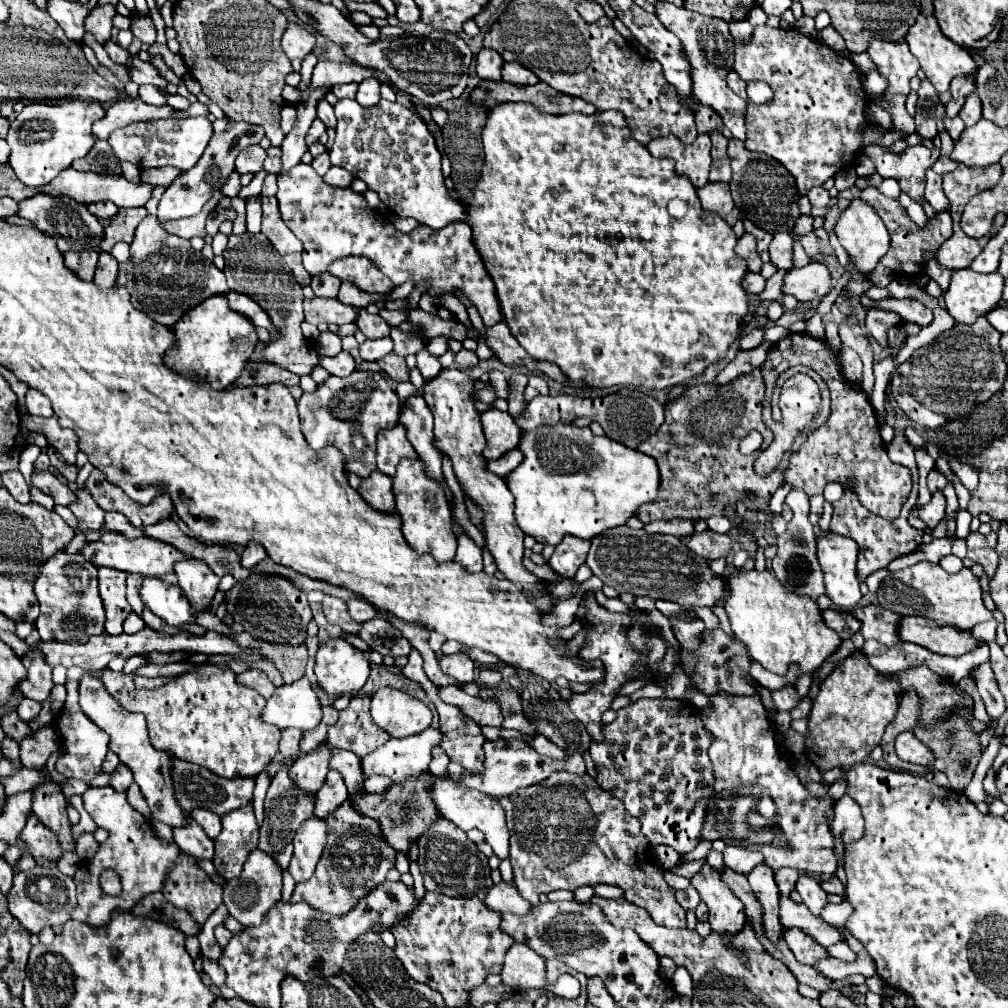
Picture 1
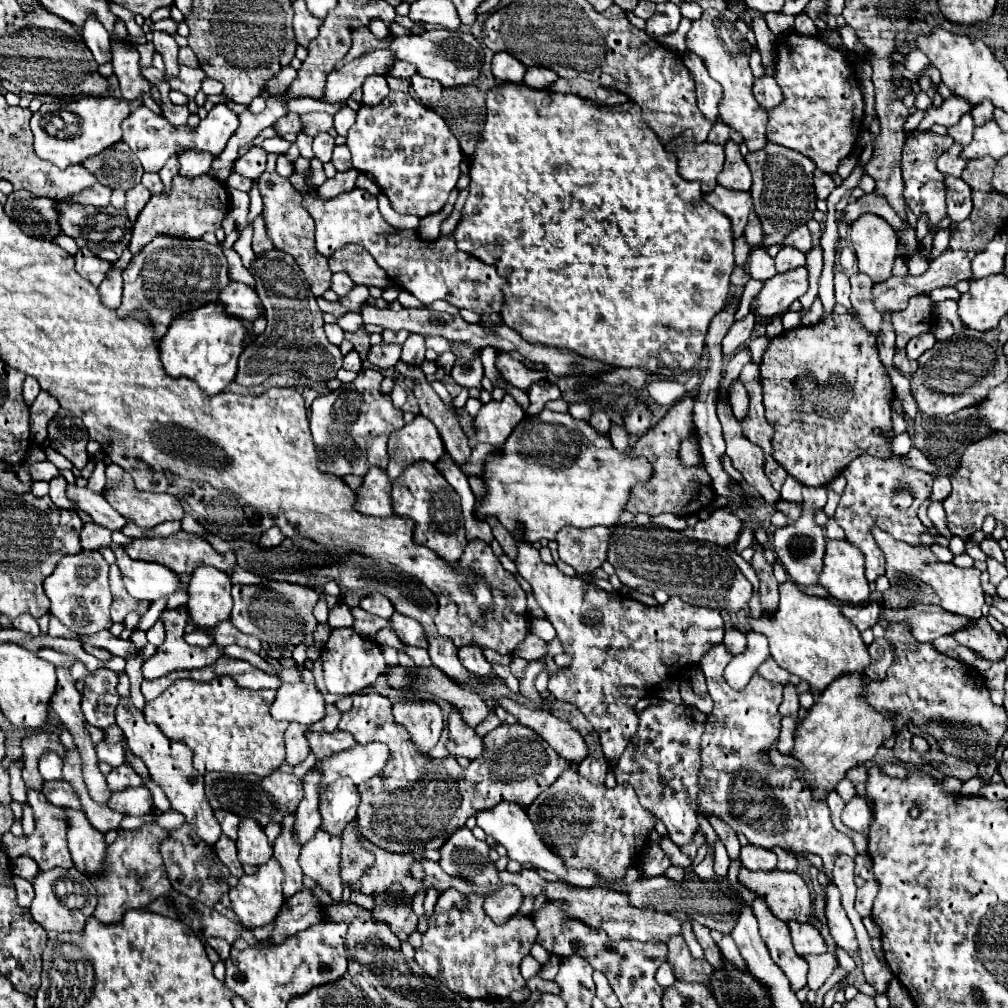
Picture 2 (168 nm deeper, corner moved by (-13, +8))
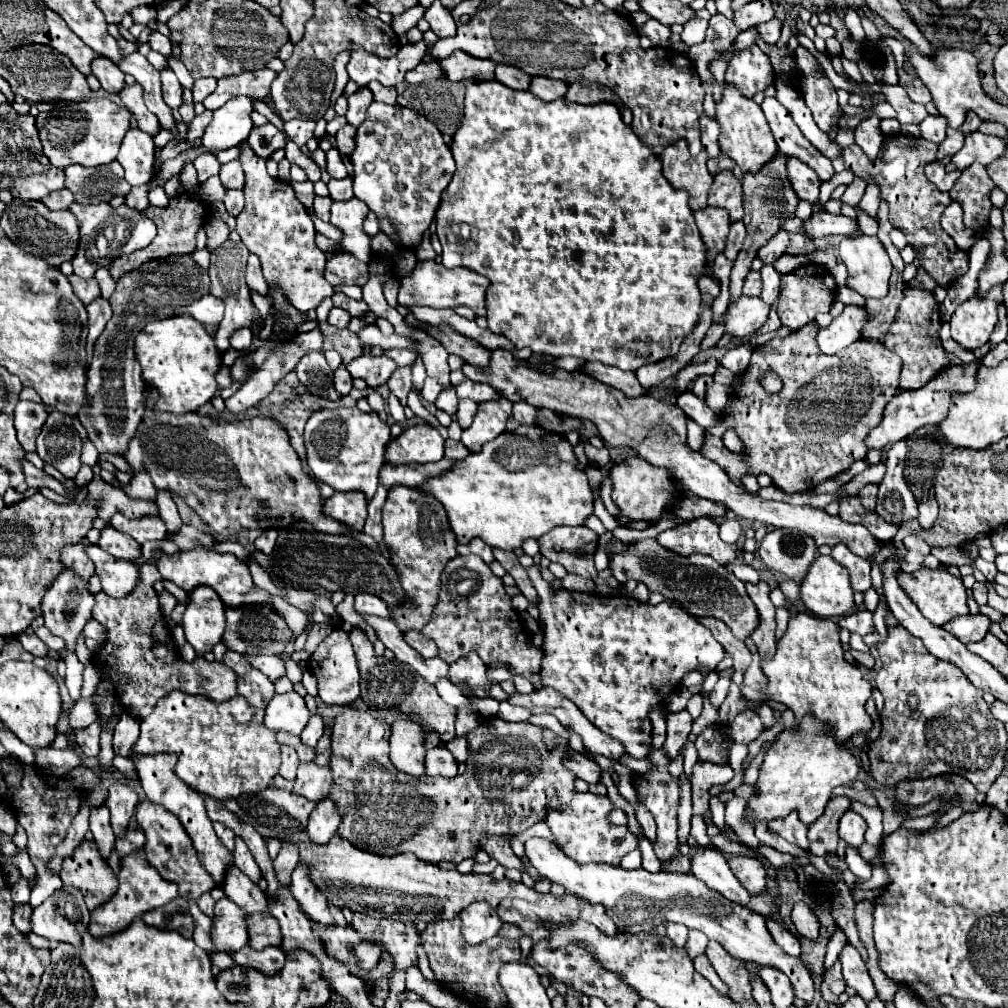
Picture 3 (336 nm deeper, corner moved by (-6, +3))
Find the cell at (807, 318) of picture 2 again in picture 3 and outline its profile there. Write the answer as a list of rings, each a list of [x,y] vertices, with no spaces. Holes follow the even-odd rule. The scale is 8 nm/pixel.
[[[803,265],[801,269],[795,269],[785,277],[785,285],[781,285],[781,299],[777,303],[777,313],[781,323],[791,331],[801,329],[807,321],[815,319],[817,313],[829,313],[829,307],[835,301],[835,293],[837,293],[837,287],[835,287],[833,275],[825,267]]]

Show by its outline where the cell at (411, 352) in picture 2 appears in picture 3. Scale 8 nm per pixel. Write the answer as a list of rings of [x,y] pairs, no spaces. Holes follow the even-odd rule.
[[[409,365],[397,367],[387,385],[389,385],[391,393],[397,395],[397,399],[401,401],[401,405],[405,405],[407,403],[407,393],[411,389],[411,367]]]

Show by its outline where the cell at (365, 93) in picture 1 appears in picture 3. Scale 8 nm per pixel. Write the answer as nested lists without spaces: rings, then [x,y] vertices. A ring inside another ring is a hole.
[[[367,87],[357,89],[351,97],[349,97],[349,111],[347,111],[347,123],[359,127],[361,121],[365,121],[365,113],[369,109],[369,105],[373,103],[373,93]]]

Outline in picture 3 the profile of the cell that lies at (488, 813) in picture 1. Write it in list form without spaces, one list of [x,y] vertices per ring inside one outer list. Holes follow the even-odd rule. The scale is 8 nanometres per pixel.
[[[531,837],[525,841],[525,855],[529,863],[539,871],[541,877],[547,877],[551,883],[561,885],[567,893],[587,899],[589,903],[605,905],[609,917],[615,921],[619,931],[639,933],[639,931],[653,931],[659,925],[669,921],[687,925],[689,929],[703,931],[709,939],[719,941],[729,955],[747,963],[753,961],[761,967],[777,967],[781,969],[793,983],[795,995],[807,1003],[811,1003],[815,985],[809,969],[803,965],[799,957],[787,955],[767,933],[765,917],[721,897],[721,893],[709,889],[703,881],[693,877],[691,873],[649,873],[645,869],[625,871],[621,867],[611,867],[605,863],[589,863],[577,865],[571,857],[561,853],[557,845],[549,839]]]

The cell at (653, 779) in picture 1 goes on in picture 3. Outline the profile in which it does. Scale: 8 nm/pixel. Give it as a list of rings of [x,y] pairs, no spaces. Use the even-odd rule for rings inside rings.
[[[651,747],[649,755],[645,757],[651,761],[651,769],[647,773],[631,773],[631,785],[635,787],[637,795],[639,795],[639,803],[651,811],[655,823],[657,823],[657,843],[655,843],[655,853],[657,857],[669,859],[675,849],[677,849],[677,807],[679,807],[679,799],[681,799],[681,781],[677,777],[673,777],[669,773],[669,757],[667,753],[661,749]]]

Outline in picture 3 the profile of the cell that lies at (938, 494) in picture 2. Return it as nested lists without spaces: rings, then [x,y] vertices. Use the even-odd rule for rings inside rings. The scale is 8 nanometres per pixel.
[[[935,497],[923,499],[919,503],[919,525],[923,529],[929,529],[933,525],[935,517],[937,517],[937,501],[935,501]]]

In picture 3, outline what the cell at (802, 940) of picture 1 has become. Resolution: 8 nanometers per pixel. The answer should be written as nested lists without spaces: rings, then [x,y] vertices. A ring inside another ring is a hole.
[[[767,919],[767,929],[769,929],[771,937],[783,947],[785,953],[795,955],[795,957],[801,955],[801,943],[799,943],[799,939],[783,923],[779,923],[775,919]]]

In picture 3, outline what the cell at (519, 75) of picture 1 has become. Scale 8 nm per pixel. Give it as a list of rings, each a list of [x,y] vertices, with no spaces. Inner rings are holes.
[[[533,77],[531,85],[529,85],[529,91],[543,101],[561,99],[565,95],[565,89],[567,89],[567,83],[553,81],[553,79],[547,79],[547,77]]]

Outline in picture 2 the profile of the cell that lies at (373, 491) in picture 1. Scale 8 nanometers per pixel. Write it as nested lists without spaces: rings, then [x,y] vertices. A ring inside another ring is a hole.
[[[370,468],[364,478],[360,488],[356,490],[356,504],[354,508],[362,514],[368,516],[392,516],[392,502],[390,502],[390,492],[392,486],[388,482],[388,476],[380,468]]]

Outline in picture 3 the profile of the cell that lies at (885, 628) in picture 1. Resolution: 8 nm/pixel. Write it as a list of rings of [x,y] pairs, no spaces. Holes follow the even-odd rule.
[[[965,615],[945,623],[943,629],[967,645],[971,641],[981,641],[989,631],[989,625],[991,625],[991,619],[985,615]]]

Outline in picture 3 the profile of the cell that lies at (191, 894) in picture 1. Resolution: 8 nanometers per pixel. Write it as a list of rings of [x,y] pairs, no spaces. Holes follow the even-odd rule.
[[[143,801],[137,807],[135,819],[147,837],[145,847],[143,847],[147,853],[147,861],[159,871],[161,877],[177,883],[181,897],[185,897],[189,901],[197,901],[203,893],[209,893],[211,889],[217,887],[215,879],[199,863],[199,855],[193,847],[185,827],[181,825],[181,821],[177,821],[177,817],[173,817],[173,813],[161,809],[159,805],[153,805],[151,801]]]

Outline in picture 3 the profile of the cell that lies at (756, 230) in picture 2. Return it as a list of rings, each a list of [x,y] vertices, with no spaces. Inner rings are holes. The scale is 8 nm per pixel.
[[[735,221],[731,225],[731,233],[729,233],[729,239],[727,239],[727,249],[725,249],[727,259],[735,261],[741,245],[743,245],[743,239],[745,239],[745,225],[743,225],[743,221]]]

